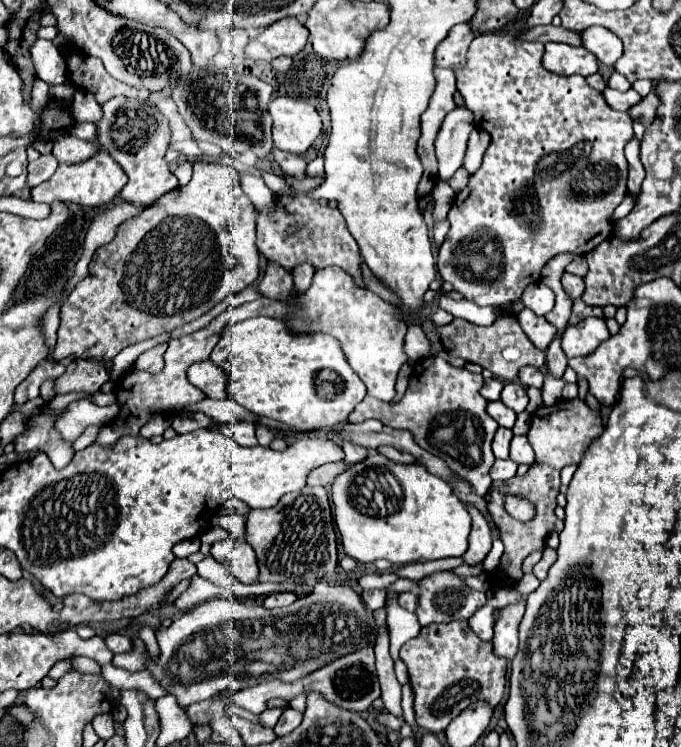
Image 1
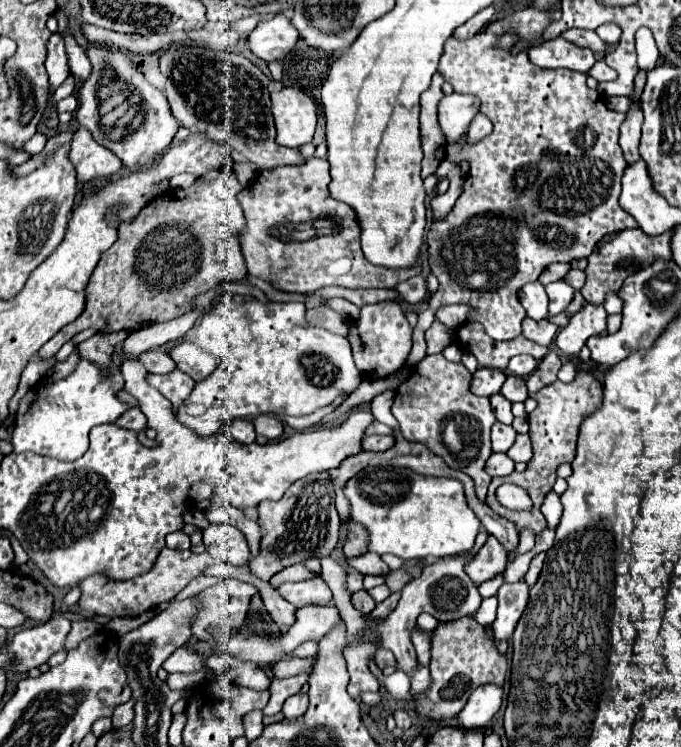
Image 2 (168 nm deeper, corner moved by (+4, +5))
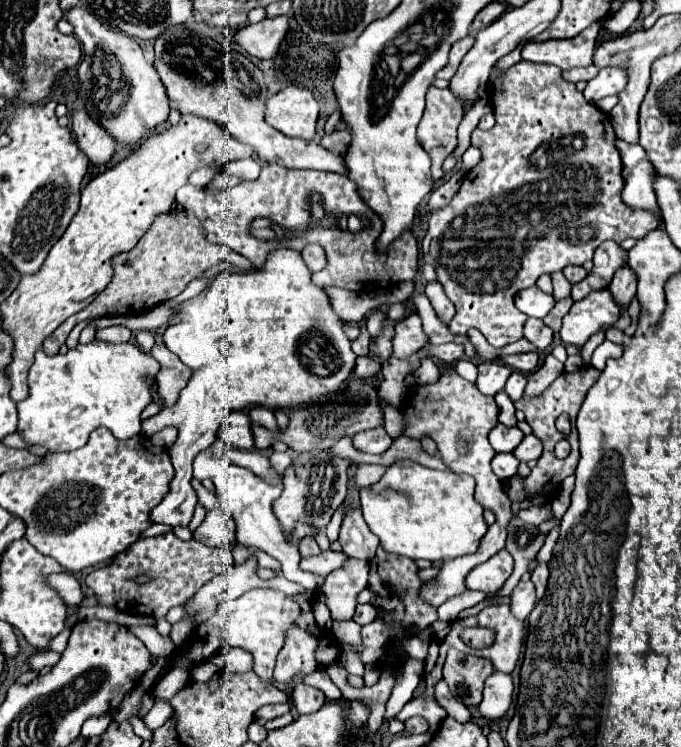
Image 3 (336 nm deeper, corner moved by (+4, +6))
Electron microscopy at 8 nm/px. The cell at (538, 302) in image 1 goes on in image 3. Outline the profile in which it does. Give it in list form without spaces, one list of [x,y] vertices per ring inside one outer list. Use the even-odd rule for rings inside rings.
[[[538,286],[524,288],[516,294],[516,308],[532,318],[544,318],[554,308],[554,304],[554,296],[542,292]]]

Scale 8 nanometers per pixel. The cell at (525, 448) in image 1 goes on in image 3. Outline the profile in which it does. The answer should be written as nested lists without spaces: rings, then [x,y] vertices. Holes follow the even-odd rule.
[[[534,434],[526,436],[526,438],[520,442],[520,446],[514,450],[514,456],[516,456],[520,462],[538,460],[540,454],[542,454],[542,442],[540,442]]]

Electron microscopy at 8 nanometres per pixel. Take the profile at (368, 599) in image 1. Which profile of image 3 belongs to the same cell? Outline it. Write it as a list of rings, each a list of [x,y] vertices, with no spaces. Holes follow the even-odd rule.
[[[358,604],[358,606],[356,606],[356,612],[354,612],[354,616],[352,616],[352,620],[354,620],[356,624],[360,624],[360,626],[370,624],[374,618],[376,618],[376,608],[374,608],[372,604]]]

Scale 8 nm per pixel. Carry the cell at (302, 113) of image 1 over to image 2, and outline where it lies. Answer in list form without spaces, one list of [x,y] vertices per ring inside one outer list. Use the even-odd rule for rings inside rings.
[[[284,87],[270,95],[272,115],[276,123],[276,143],[284,147],[300,147],[310,143],[316,129],[316,105],[304,91]]]

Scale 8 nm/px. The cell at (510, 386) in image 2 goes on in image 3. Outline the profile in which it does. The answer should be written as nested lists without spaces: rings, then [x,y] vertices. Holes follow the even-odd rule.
[[[514,372],[514,374],[508,378],[508,382],[506,382],[506,386],[504,386],[504,392],[516,402],[516,400],[522,398],[524,386],[526,386],[526,376],[520,374],[520,372]]]

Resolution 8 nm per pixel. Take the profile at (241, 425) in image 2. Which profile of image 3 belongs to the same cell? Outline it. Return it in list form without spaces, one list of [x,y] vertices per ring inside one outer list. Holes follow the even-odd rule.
[[[244,412],[228,414],[224,424],[218,430],[218,438],[224,440],[232,448],[252,450],[254,448],[254,438],[252,438],[248,414],[244,414]]]

